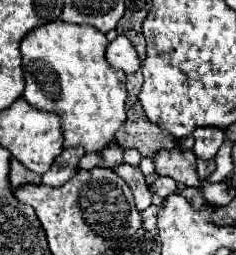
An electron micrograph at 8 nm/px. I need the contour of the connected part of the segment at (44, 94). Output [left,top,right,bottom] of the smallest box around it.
[21,21,125,153]

